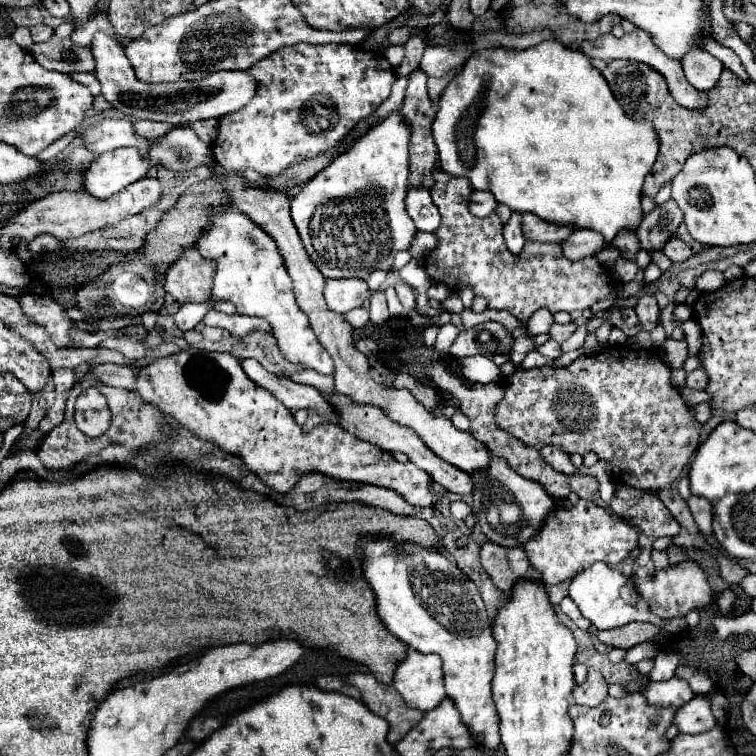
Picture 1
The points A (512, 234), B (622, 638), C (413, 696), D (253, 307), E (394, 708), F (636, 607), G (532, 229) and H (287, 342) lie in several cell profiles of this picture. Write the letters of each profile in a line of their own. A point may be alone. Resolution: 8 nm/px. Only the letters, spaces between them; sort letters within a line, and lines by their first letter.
A
B
C
D H
E
F
G

